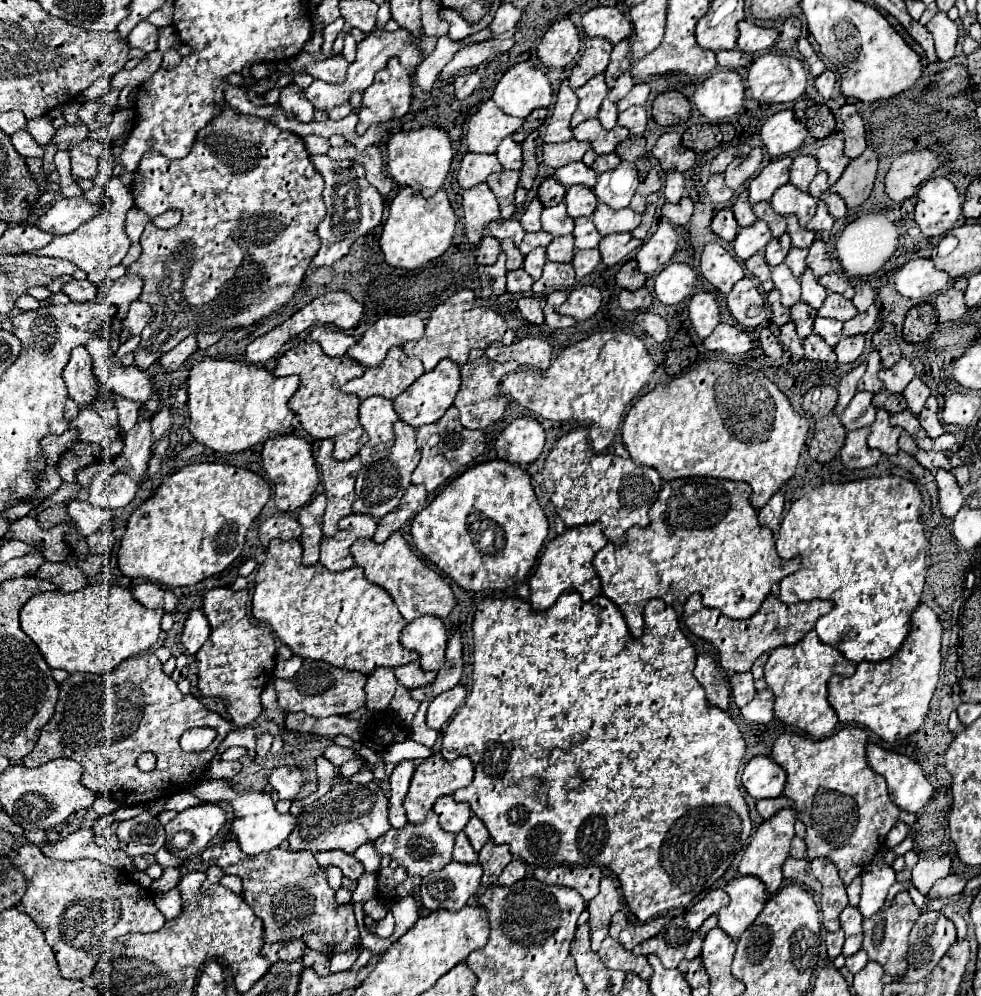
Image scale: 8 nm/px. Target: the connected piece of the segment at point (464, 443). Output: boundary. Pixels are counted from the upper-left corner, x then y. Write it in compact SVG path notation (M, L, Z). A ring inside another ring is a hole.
M454 406L448 408L448 412L440 420L436 420L428 426L416 428L416 440L418 440L422 458L420 458L420 464L416 466L416 470L412 472L412 484L422 484L428 492L444 486L446 482L450 482L452 478L462 474L466 468L470 468L472 462L486 448L484 432L464 428L458 420L458 410Z

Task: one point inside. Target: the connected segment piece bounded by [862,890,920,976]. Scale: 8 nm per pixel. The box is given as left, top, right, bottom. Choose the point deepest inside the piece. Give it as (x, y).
(891, 952)

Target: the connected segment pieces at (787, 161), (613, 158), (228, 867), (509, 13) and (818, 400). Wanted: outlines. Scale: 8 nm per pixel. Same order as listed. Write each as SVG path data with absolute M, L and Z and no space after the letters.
M782 156L778 160L772 160L760 174L756 174L750 180L750 184L748 184L750 204L762 202L762 200L770 200L772 194L776 192L776 188L780 188L782 184L788 182L790 164L792 164L792 158L790 156Z
M592 148L584 154L584 160L582 160L586 166L590 166L592 170L596 170L598 174L602 174L602 172L606 172L606 170L612 170L612 168L616 168L618 164L620 164L620 158L612 152L612 154L604 154L604 156L600 156L600 154L596 154Z
M226 840L208 846L202 852L202 862L222 868L224 874L242 878L242 896L264 922L264 942L288 942L290 938L298 938L326 956L360 946L360 930L352 906L334 900L334 890L328 886L326 874L316 864L312 852L274 848L260 856L244 856L236 840Z
M502 4L496 14L494 14L494 20L486 26L486 30L490 30L492 34L502 34L502 32L508 32L516 26L518 18L520 18L522 10L514 8L512 4Z
M822 384L806 392L802 408L814 420L814 436L810 442L810 456L816 462L830 462L844 444L846 430L834 414L838 392L834 386Z

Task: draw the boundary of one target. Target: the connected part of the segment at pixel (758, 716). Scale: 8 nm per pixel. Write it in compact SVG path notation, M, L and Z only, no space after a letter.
M766 688L766 690L758 692L754 696L754 700L748 706L744 706L740 712L748 722L768 724L774 718L774 694L772 694L772 690Z

